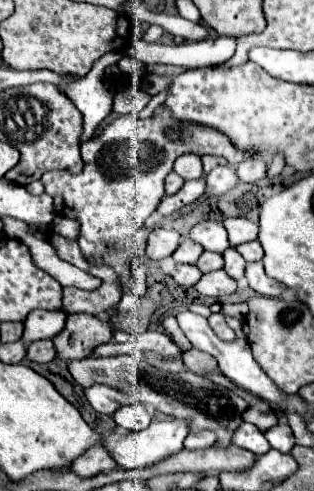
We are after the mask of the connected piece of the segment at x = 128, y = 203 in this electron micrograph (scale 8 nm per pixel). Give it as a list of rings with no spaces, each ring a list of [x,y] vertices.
[[[158,107],[150,119],[138,119],[134,115],[114,119],[98,137],[84,141],[80,151],[84,157],[84,171],[80,175],[50,171],[42,175],[42,183],[46,193],[54,199],[54,211],[80,223],[78,245],[84,259],[92,265],[114,269],[124,291],[132,285],[132,265],[136,261],[132,235],[162,201],[164,179],[172,171],[174,161],[184,153],[220,155],[232,165],[248,157],[234,151],[234,145],[222,133],[194,123],[178,123],[176,119],[170,119],[162,107]]]

